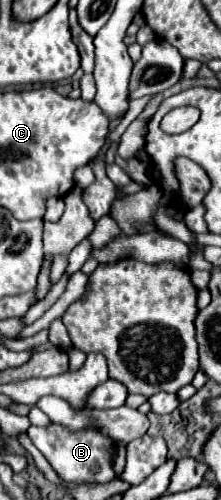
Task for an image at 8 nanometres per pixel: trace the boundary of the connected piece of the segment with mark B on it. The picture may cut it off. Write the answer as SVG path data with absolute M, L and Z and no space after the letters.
M51 422L49 426L29 426L27 434L55 468L55 472L67 482L109 482L117 478L111 464L115 444L111 444L103 432L95 432L95 428L87 428L87 432L67 432L67 428L61 424Z

